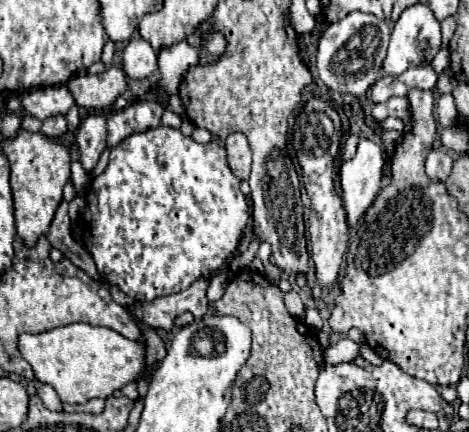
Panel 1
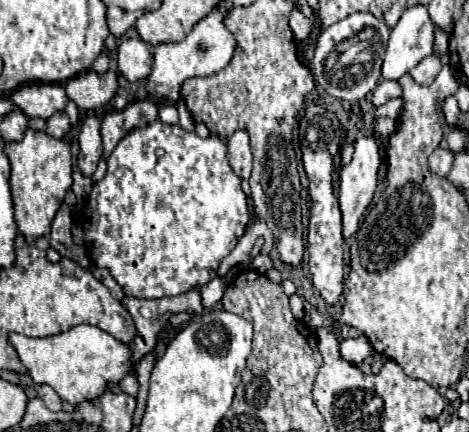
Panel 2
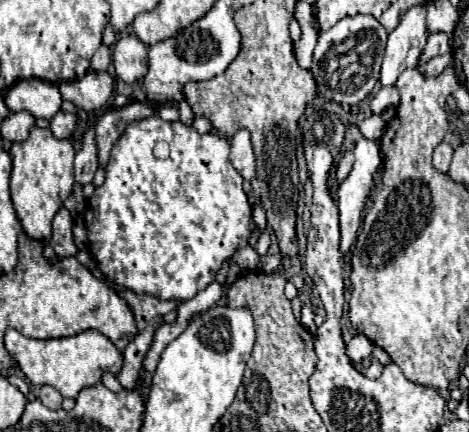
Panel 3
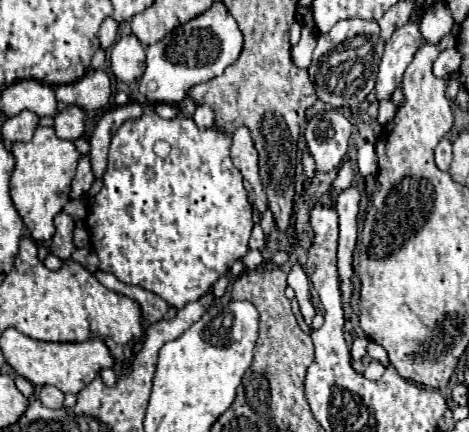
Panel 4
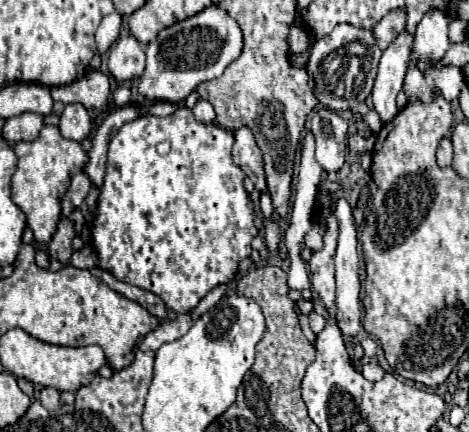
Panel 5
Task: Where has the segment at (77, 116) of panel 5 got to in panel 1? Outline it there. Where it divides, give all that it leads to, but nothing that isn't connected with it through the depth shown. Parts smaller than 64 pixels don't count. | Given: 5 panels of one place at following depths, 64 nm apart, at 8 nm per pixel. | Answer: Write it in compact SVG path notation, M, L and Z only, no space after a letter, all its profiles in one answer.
M56 114L56 116L50 116L50 118L44 120L40 132L46 134L46 136L50 136L50 138L58 138L58 136L62 136L66 130L68 130L68 128L66 128L66 116Z

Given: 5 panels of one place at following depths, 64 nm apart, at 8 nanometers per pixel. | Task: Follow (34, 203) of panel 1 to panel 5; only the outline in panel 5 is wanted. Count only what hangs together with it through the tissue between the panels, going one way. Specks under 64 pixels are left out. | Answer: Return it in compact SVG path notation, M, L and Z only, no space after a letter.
M44 126L40 136L32 142L16 142L14 152L18 156L18 168L12 176L12 200L26 214L34 238L38 242L48 242L60 222L60 200L68 190L72 176L88 164L88 152L80 142L60 136L58 126Z

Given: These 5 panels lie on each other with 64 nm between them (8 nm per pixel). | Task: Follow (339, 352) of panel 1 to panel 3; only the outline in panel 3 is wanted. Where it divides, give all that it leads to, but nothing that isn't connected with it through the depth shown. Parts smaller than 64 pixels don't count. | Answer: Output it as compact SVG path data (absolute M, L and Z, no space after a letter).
M358 334L346 344L346 354L352 362L362 362L372 354L372 342L364 334Z

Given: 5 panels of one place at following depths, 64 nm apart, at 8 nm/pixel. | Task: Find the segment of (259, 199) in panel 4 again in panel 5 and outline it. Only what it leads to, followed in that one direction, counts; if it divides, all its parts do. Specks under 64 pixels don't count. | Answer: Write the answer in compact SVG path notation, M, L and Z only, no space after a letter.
M238 128L234 132L234 148L232 148L232 158L234 164L238 164L244 174L256 184L258 192L266 192L266 178L264 178L264 160L262 152L254 140L254 134L250 128Z

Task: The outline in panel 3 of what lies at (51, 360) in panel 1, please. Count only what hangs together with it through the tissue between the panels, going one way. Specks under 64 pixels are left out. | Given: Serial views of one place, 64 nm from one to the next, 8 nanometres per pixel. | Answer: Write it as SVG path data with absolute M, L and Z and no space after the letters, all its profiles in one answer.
M10 328L4 334L4 346L12 360L18 364L18 368L24 372L24 376L30 380L30 384L54 386L66 398L76 398L82 388L100 382L104 372L118 374L122 368L122 352L118 352L104 334L94 330L70 338L32 340Z

